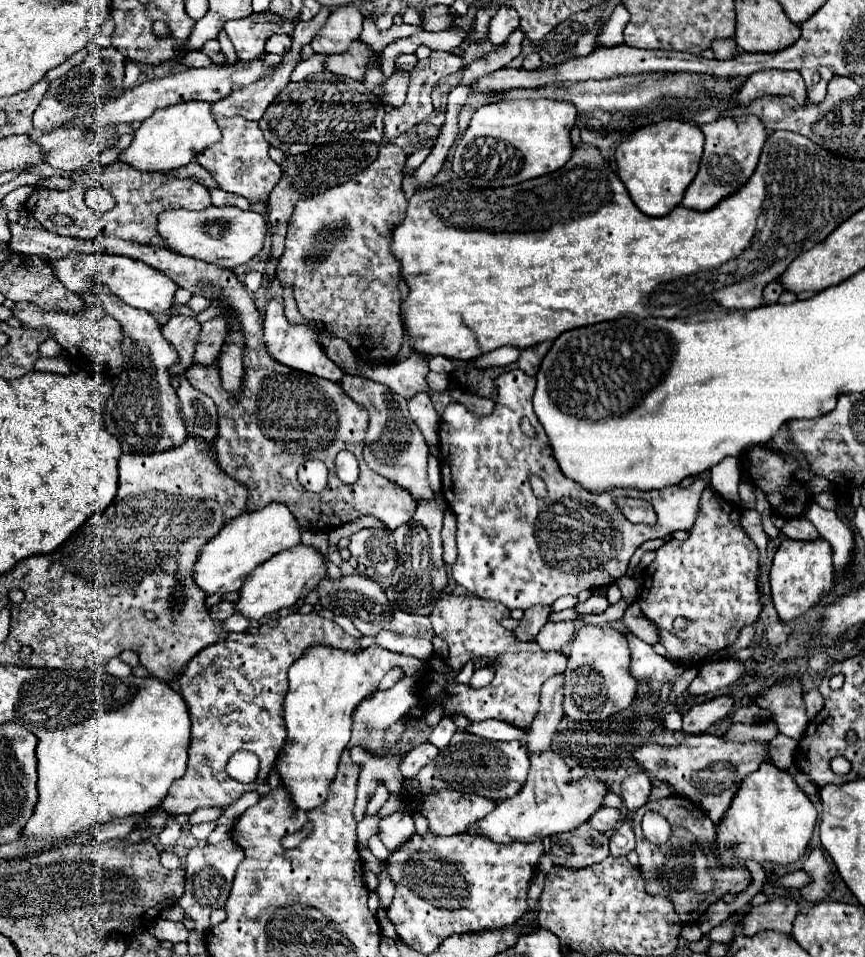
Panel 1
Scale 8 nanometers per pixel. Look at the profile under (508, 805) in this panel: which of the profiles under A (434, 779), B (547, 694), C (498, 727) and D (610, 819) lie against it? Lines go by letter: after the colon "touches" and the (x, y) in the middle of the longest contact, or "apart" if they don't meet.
A: touches (522, 785)
B: touches (540, 753)
C: apart
D: touches (593, 812)

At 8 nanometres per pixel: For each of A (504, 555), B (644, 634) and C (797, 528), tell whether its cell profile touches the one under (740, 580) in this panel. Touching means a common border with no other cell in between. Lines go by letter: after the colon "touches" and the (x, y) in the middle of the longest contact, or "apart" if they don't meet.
A: touches (699, 507)
B: touches (648, 620)
C: apart

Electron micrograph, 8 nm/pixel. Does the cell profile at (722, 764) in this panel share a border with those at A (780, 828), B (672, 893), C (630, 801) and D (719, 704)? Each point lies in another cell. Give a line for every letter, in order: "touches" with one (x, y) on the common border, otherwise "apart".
A: touches (738, 789)
B: touches (699, 807)
C: touches (645, 773)
D: touches (694, 733)

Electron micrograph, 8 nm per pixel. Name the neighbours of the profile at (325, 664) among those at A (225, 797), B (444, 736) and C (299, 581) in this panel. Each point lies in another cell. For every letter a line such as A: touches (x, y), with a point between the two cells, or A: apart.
A: touches (288, 687)
B: apart
C: apart

